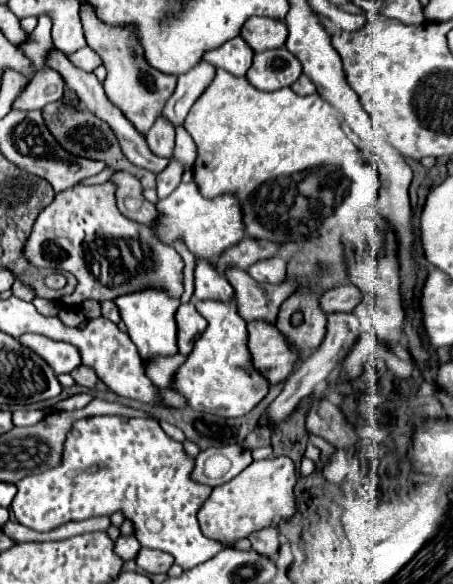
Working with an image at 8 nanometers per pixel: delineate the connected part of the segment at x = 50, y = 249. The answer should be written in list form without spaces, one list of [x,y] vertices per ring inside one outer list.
[[[104,182],[100,186],[78,184],[56,194],[54,202],[36,218],[26,242],[26,258],[40,268],[68,270],[78,278],[74,294],[60,300],[66,306],[80,306],[88,298],[98,302],[116,300],[144,288],[164,288],[170,296],[180,298],[184,268],[180,254],[156,240],[148,226],[124,218],[116,208],[114,192],[116,184]]]

